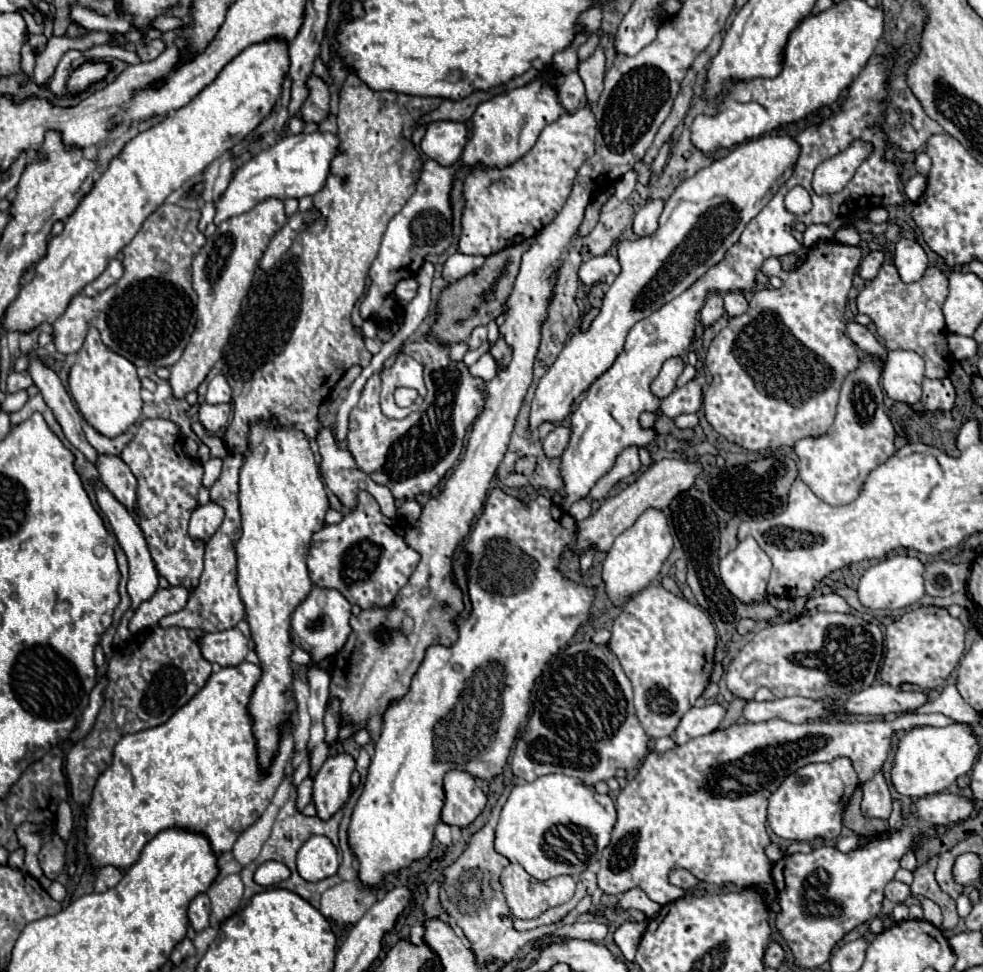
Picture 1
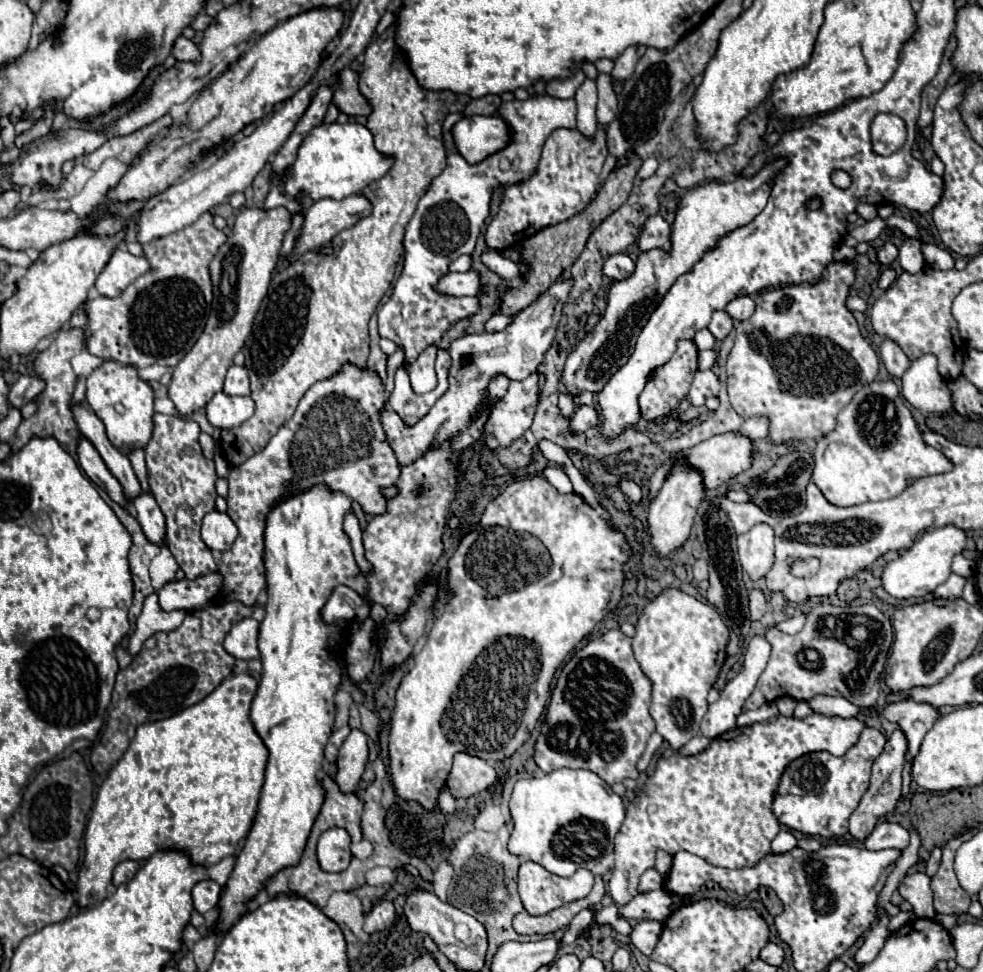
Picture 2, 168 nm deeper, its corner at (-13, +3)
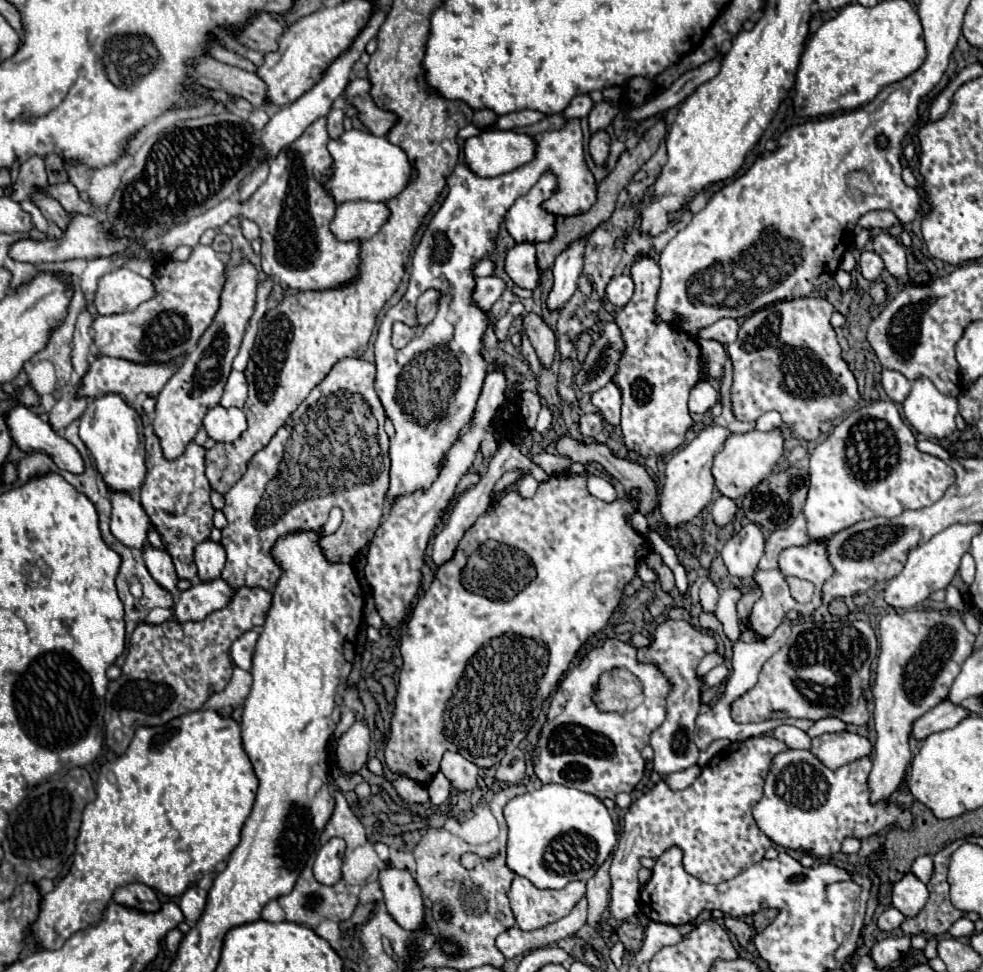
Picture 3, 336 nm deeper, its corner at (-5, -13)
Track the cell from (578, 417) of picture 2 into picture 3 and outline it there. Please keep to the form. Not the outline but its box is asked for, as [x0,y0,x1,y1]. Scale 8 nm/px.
[579,414,603,438]

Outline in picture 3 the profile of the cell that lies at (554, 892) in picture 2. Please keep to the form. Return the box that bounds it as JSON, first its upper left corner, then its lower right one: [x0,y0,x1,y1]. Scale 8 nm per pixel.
[509,876,585,930]

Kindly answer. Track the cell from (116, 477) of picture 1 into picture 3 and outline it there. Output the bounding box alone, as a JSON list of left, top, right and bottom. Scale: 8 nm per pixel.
[141,544,177,594]

